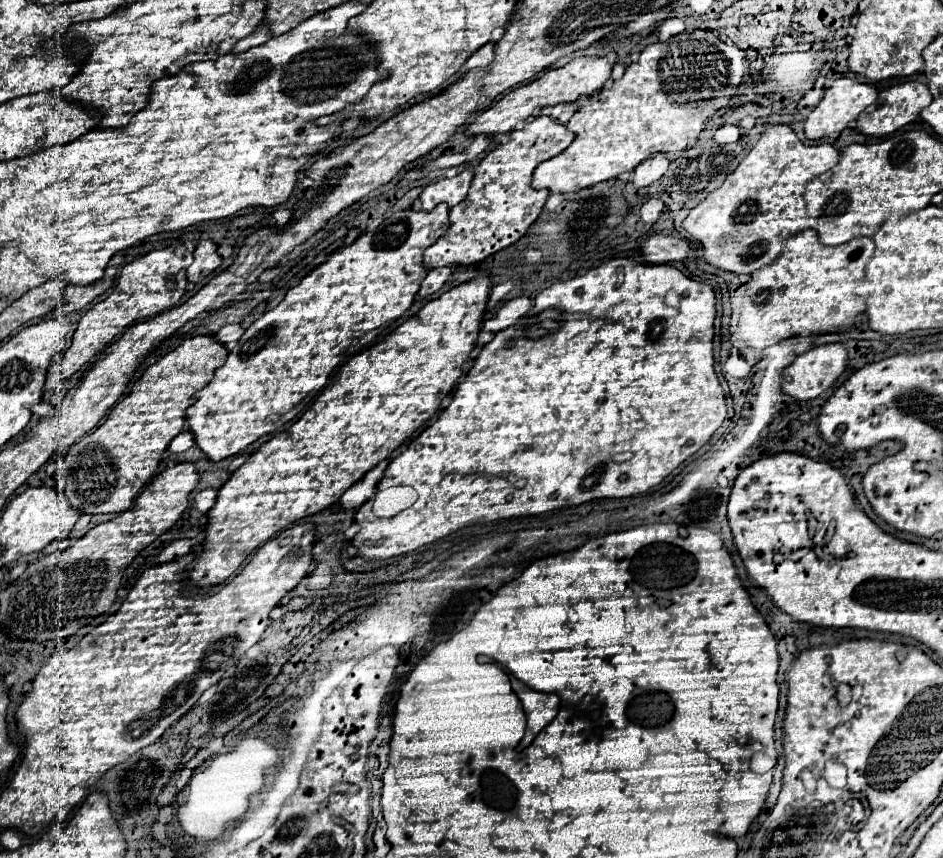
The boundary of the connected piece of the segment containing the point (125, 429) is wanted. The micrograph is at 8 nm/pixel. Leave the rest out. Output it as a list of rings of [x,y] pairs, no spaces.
[[[193,336],[165,354],[153,366],[149,366],[143,376],[131,386],[131,392],[111,408],[105,420],[97,428],[87,432],[67,452],[65,462],[55,474],[55,478],[59,480],[59,490],[67,498],[67,502],[83,514],[119,514],[129,510],[139,492],[153,478],[169,442],[185,428],[185,410],[193,404],[191,396],[213,378],[213,372],[225,364],[227,354],[229,352],[225,344],[221,344],[215,336]]]

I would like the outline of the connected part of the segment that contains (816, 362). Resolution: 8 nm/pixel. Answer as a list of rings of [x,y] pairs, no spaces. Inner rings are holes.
[[[841,342],[815,346],[783,370],[783,392],[797,400],[813,400],[837,382],[845,366],[847,348]]]

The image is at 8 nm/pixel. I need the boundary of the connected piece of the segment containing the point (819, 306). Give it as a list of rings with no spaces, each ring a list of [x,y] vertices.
[[[803,230],[785,240],[783,252],[775,262],[755,270],[745,284],[741,284],[733,294],[733,316],[731,316],[731,338],[745,340],[755,348],[767,348],[779,340],[791,336],[809,336],[827,332],[833,326],[843,326],[851,322],[857,314],[865,310],[865,298],[855,294],[859,280],[865,274],[865,266],[873,254],[873,240],[867,236],[853,238],[847,244],[823,246],[815,230]]]

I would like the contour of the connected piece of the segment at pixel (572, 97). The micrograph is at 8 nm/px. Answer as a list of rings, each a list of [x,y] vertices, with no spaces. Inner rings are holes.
[[[611,50],[605,56],[585,56],[585,58],[573,58],[571,62],[567,62],[561,68],[553,68],[553,70],[545,70],[543,76],[539,76],[533,82],[521,84],[517,88],[513,88],[511,92],[507,92],[495,106],[491,106],[489,110],[477,114],[473,118],[473,122],[467,128],[469,136],[477,136],[477,134],[499,134],[499,132],[509,132],[515,128],[515,124],[525,122],[533,110],[537,106],[553,106],[553,104],[561,104],[561,102],[575,102],[581,94],[591,96],[595,90],[601,90],[603,84],[611,78],[611,68],[617,62],[617,54],[615,50]]]

